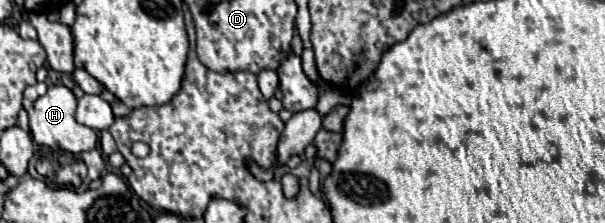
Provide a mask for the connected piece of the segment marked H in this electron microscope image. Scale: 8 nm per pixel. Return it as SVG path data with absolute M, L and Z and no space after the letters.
M65 85L49 87L49 91L43 97L39 97L33 103L33 107L27 111L29 113L29 127L31 127L31 135L33 135L35 143L47 145L51 149L59 147L59 149L69 151L73 155L95 149L97 147L97 133L75 121L75 109L77 109L77 99Z

